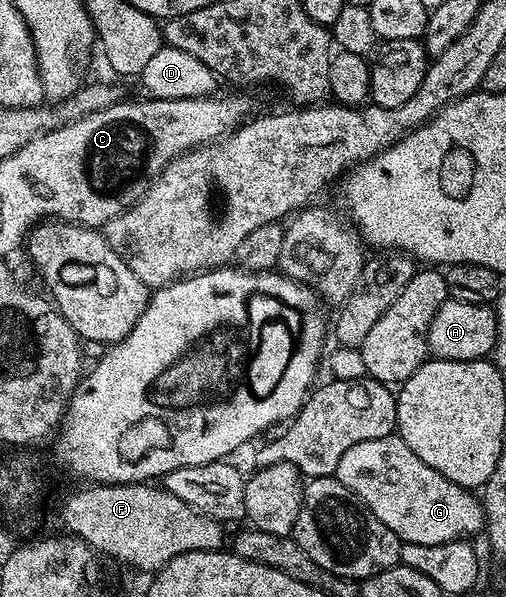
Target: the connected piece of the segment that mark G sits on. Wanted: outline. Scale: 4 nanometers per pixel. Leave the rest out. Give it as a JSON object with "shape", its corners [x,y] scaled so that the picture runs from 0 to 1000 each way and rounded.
{"shape":[[[775,729],[769,732],[747,732],[729,735],[721,742],[706,742],[674,762],[674,776],[666,776],[666,789],[658,794],[666,804],[698,829],[706,829],[725,844],[729,856],[769,883],[791,903],[791,908],[808,911],[812,916],[842,916],[848,913],[870,913],[909,903],[937,901],[937,893],[953,894],[958,886],[958,868],[955,863],[953,838],[933,821],[915,819],[903,809],[879,802],[856,782],[832,776],[816,755],[789,730]]]}

